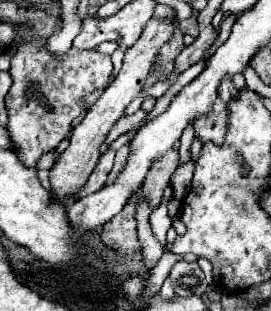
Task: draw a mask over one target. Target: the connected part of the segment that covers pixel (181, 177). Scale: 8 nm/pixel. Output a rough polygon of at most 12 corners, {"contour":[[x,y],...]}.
{"contour":[[194,158],[172,174],[174,198],[182,200],[194,174]]}

